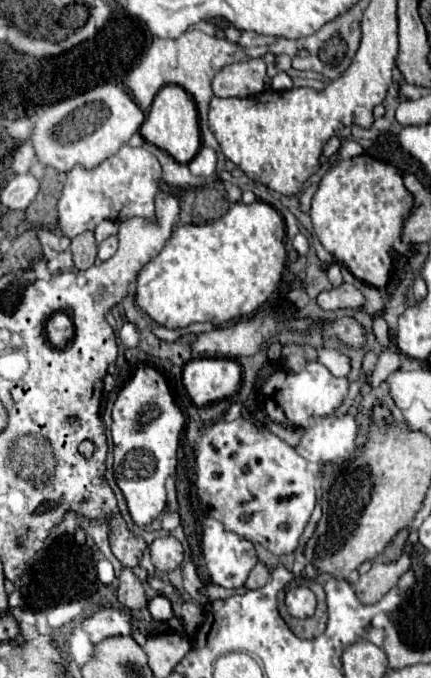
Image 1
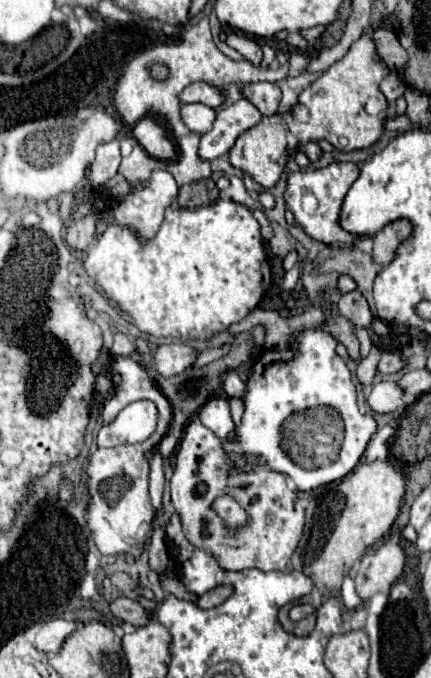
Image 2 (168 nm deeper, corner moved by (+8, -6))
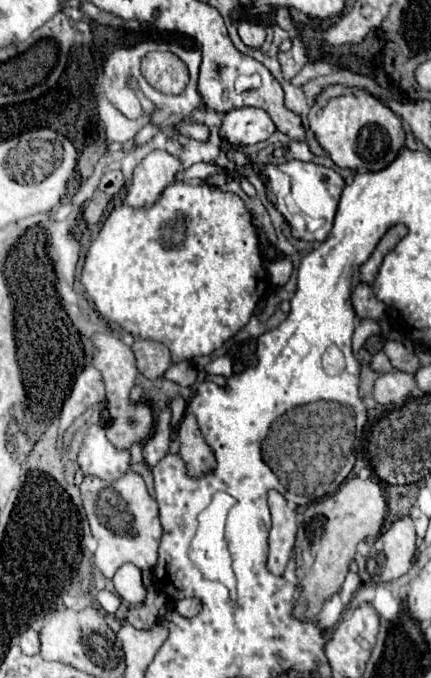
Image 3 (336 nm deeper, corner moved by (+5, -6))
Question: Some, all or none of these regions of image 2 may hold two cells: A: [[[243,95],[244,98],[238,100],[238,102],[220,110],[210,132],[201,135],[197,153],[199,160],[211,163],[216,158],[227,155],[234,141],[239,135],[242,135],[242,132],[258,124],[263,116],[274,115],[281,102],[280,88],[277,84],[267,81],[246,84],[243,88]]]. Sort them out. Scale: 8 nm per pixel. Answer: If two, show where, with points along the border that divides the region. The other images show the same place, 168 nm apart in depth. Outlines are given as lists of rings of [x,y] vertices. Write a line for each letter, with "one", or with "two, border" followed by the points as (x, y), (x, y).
A: two, border (244, 97), (257, 109), (262, 117)

